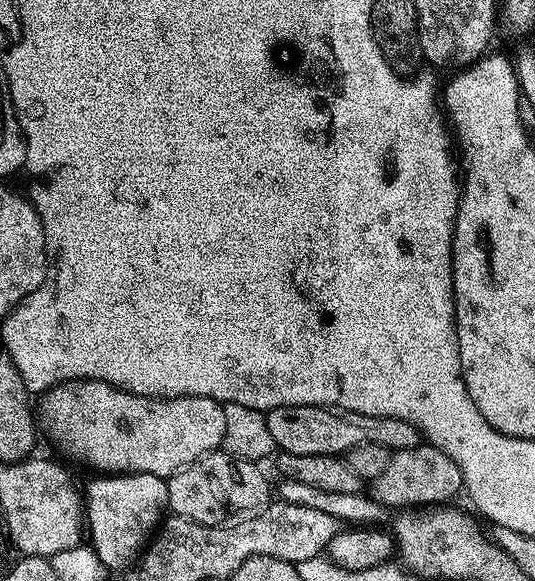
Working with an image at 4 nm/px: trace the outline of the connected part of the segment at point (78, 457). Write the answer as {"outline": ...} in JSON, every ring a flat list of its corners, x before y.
{"outline":[[66,380,57,386,51,386,45,391,42,403,36,406,36,422,40,427,41,433,46,434,54,441,54,446,66,458,71,458,74,462,79,462,82,466,87,466,90,470,98,470,102,476,121,476,124,474,151,474,169,480,173,474,186,466,191,466,199,458,206,457,207,454,215,453,221,447,222,437,224,436,224,412,223,403,212,400,211,398,178,398,175,396,149,396,141,398,139,394,129,394,127,390,116,386,110,386,104,380]]}

